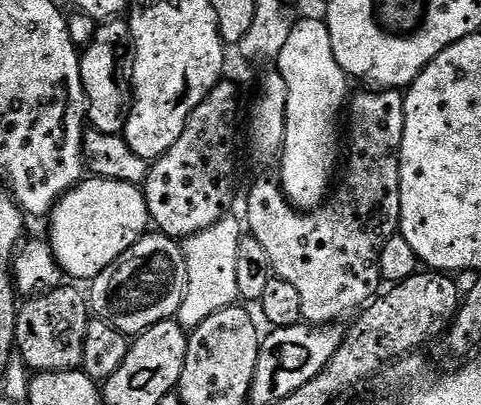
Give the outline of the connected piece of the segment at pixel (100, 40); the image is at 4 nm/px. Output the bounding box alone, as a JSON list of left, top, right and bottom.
[80,18,134,136]

